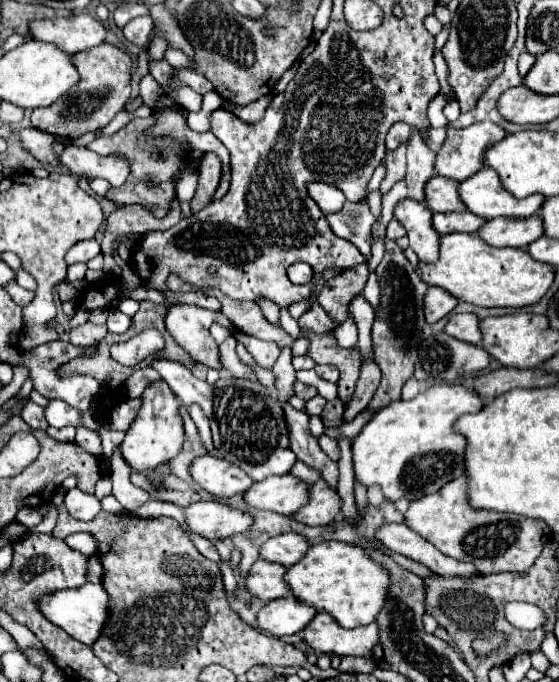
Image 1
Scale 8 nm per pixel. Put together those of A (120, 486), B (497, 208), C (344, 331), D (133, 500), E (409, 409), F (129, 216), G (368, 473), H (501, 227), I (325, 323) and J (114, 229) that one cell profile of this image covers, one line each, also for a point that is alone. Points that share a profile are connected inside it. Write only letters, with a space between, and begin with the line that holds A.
A D
B
C
E G
F J
H
I

